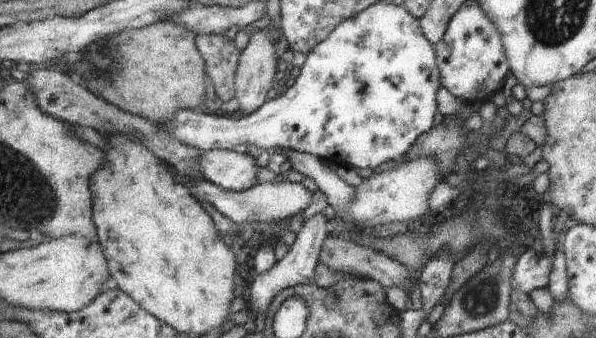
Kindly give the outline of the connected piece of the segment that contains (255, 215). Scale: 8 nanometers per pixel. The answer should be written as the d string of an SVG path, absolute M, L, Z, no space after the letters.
M176 172L175 176L176 180L180 180L181 183L191 189L191 193L198 200L209 202L216 210L220 211L220 214L223 214L240 227L245 222L267 222L269 225L287 222L292 216L302 213L304 209L308 208L315 193L306 189L302 183L293 183L285 179L281 182L260 183L246 191L236 192L221 189L218 185L206 180L189 179L186 181L178 176Z

